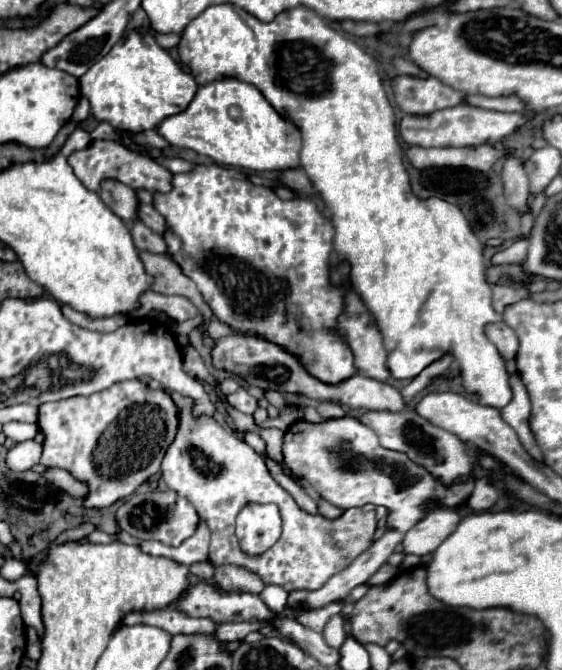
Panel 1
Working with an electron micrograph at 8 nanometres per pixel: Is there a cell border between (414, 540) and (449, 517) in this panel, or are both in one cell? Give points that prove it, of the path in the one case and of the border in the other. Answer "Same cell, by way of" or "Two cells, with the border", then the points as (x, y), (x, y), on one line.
Same cell, by way of (431, 530)

